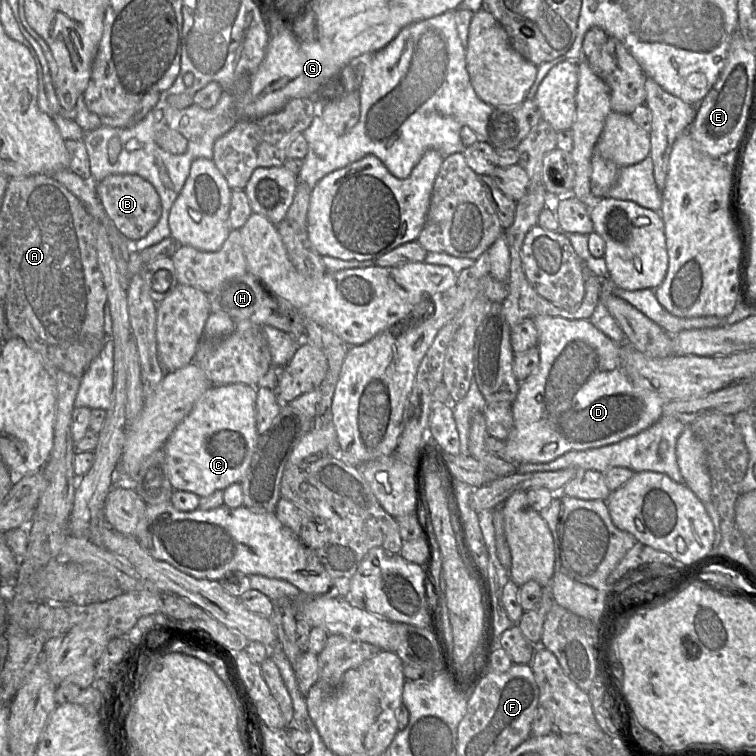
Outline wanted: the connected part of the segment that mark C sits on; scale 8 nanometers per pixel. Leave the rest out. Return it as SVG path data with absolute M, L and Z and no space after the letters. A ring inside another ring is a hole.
M234 383L211 385L196 401L162 447L174 491L205 497L241 481L260 436L256 429L256 396L255 386Z

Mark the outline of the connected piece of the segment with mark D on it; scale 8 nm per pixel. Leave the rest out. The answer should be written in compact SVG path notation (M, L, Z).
M538 315L533 318L533 322L538 331L538 349L539 365L536 371L526 380L519 384L519 391L512 402L513 428L505 440L506 456L512 462L519 464L529 463L546 463L555 460L563 454L572 450L586 450L609 445L618 442L626 437L636 435L654 425L662 417L662 409L665 401L656 392L634 385L622 371L620 366L620 346L598 330L589 320L585 319L565 319L561 317L552 317Z

